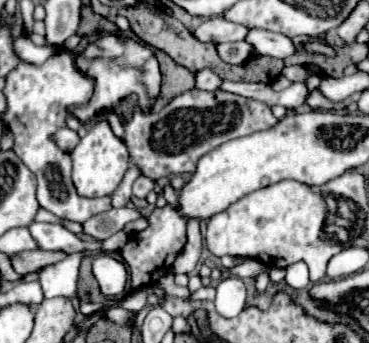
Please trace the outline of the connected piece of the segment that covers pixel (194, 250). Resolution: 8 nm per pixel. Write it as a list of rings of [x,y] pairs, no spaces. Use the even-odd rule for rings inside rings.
[[[186,218],[186,230],[188,230],[188,242],[170,266],[172,274],[190,274],[200,258],[200,248],[202,248],[202,238],[200,238],[200,226],[196,218]]]

